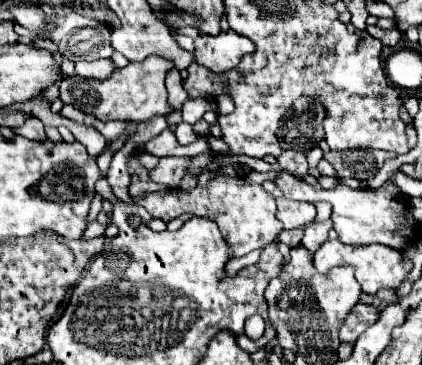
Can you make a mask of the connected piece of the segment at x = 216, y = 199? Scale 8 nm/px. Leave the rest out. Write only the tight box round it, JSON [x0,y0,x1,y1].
[137,175,283,257]

